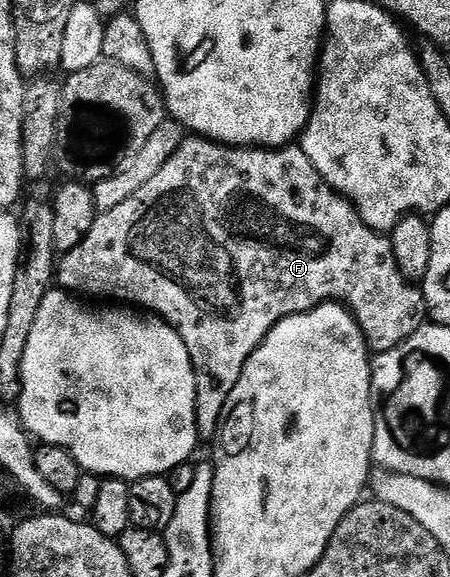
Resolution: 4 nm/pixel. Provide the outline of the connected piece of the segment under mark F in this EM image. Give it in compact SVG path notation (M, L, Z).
M187 137L182 140L180 149L172 153L168 165L144 185L128 201L116 205L116 209L103 211L98 220L92 225L88 237L76 249L65 252L61 256L56 268L56 283L61 290L73 293L78 297L91 295L94 301L113 301L118 305L133 305L146 313L153 313L165 321L169 327L176 329L184 341L184 345L190 354L190 360L194 366L196 377L196 425L198 434L203 440L213 440L217 436L223 418L228 410L226 402L240 377L244 373L244 365L252 353L268 337L270 330L276 326L281 319L287 319L289 315L299 315L305 311L316 309L322 303L341 301L354 315L354 320L360 325L360 329L366 338L366 346L371 352L381 353L391 351L399 347L416 329L427 322L427 309L425 297L422 295L421 286L415 285L400 273L396 265L396 253L392 253L389 234L381 231L373 231L369 225L360 217L355 209L344 196L333 191L320 177L316 165L308 161L308 153L302 151L301 146L291 145L277 149L265 147L228 147L224 143L215 143L213 139L201 137Z

